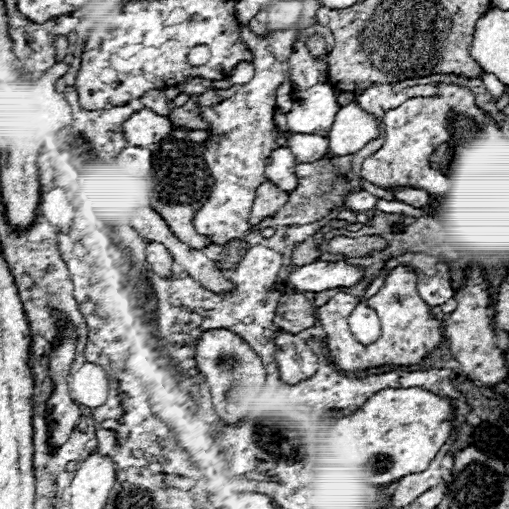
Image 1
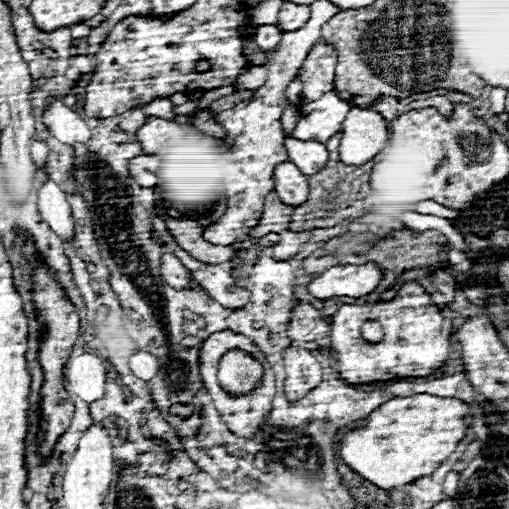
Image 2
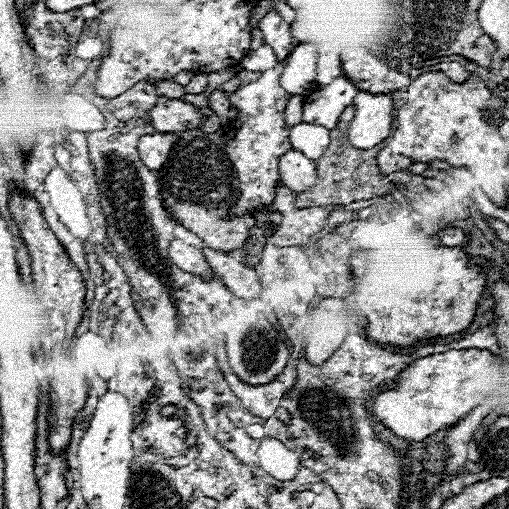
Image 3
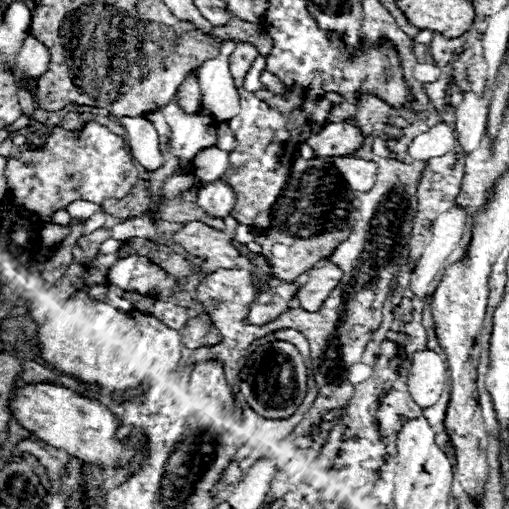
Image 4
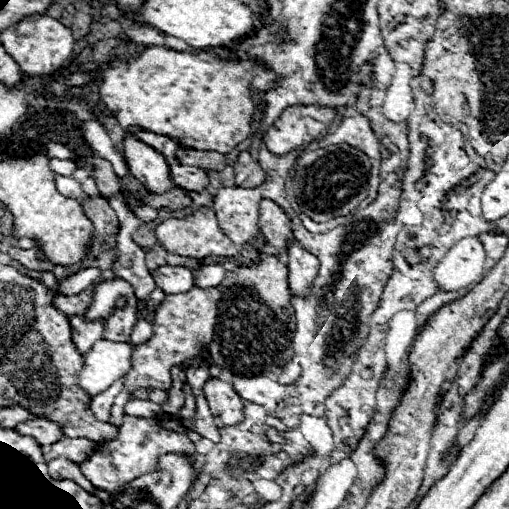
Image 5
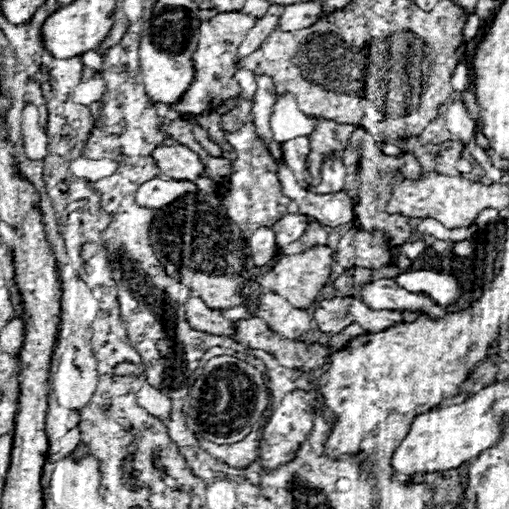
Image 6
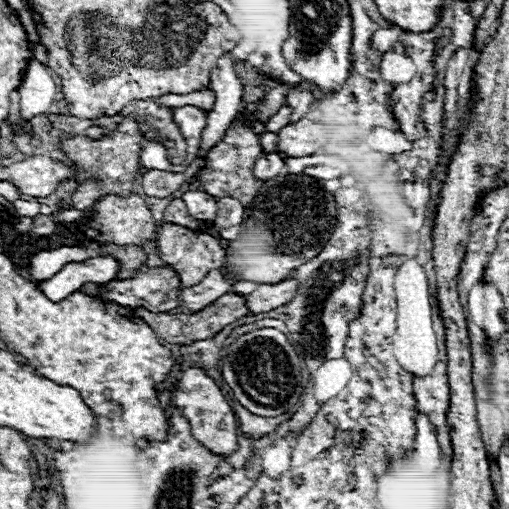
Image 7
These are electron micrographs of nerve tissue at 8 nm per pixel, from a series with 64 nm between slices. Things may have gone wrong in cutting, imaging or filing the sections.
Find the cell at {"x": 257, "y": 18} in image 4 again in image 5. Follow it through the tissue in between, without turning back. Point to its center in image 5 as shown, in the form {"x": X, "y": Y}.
{"x": 76, "y": 450}

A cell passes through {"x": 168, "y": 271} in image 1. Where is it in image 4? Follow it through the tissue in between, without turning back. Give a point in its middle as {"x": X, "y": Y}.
{"x": 321, "y": 280}

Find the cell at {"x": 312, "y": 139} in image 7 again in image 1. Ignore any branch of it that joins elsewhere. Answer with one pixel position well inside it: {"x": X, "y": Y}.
{"x": 147, "y": 127}

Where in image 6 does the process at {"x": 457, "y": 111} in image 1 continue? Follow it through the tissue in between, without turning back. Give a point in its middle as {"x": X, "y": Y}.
{"x": 453, "y": 200}

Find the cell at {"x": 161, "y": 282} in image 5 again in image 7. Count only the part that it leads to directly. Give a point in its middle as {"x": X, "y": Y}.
{"x": 199, "y": 206}

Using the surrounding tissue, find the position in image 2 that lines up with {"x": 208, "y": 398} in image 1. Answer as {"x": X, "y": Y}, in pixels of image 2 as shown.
{"x": 214, "y": 405}

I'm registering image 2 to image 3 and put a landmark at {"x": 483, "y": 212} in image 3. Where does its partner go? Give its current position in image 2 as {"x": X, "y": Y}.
{"x": 459, "y": 256}

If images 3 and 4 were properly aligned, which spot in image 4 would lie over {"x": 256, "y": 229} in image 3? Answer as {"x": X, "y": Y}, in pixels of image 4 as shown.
{"x": 263, "y": 252}

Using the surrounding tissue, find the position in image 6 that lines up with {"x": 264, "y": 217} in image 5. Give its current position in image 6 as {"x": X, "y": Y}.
{"x": 255, "y": 330}

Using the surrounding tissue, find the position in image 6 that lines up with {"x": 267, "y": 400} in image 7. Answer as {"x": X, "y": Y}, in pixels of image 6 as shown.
{"x": 226, "y": 426}

